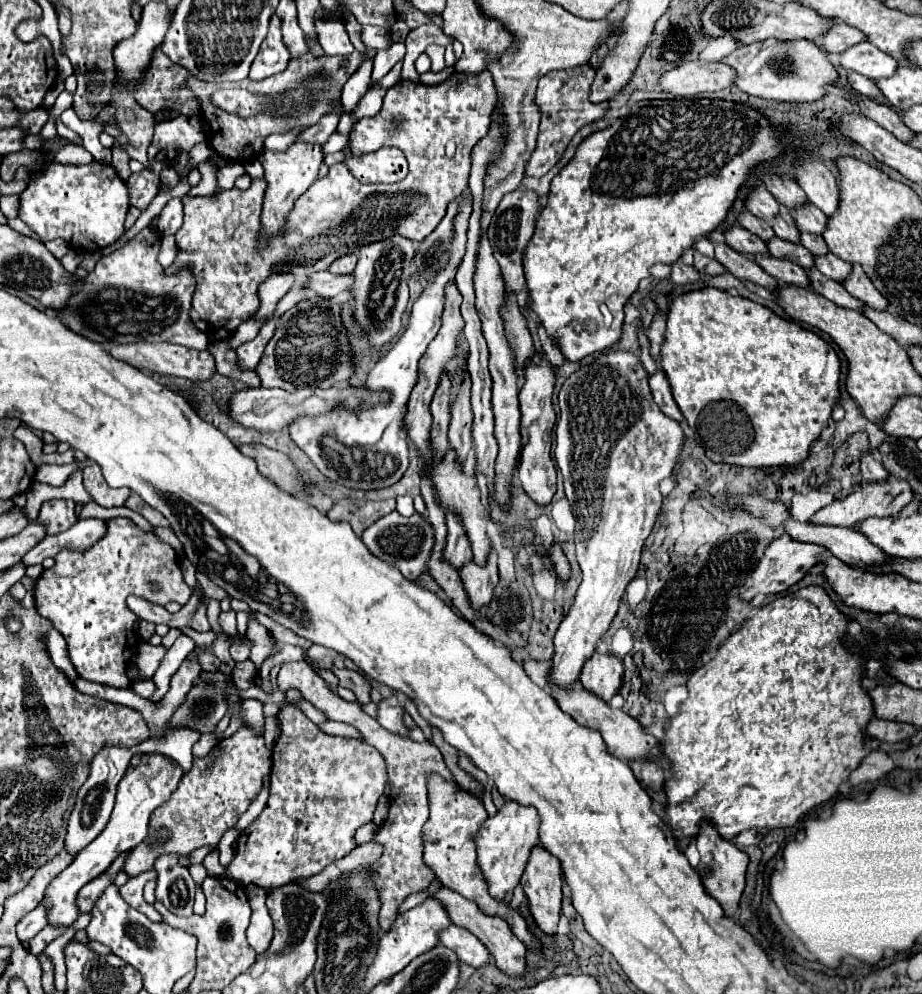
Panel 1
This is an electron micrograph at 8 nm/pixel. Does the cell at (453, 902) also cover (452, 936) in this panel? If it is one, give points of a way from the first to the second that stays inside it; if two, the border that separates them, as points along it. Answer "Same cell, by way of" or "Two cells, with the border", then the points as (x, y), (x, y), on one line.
Two cells, with the border (452, 924), (468, 929), (473, 933), (491, 954), (492, 963)

